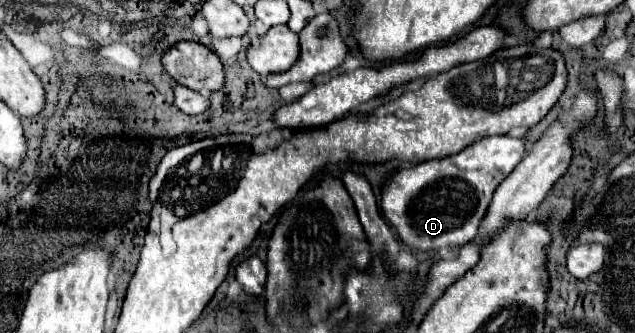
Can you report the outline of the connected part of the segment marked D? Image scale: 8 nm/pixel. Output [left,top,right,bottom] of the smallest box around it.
[383,135,525,249]

